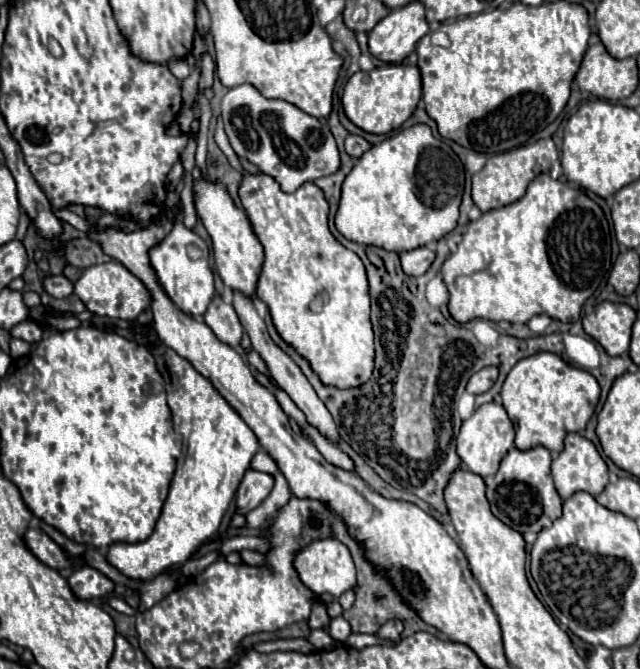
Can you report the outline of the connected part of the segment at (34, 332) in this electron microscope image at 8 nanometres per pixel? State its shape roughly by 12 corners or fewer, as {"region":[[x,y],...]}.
{"region":[[24,321],[10,331],[12,337],[36,345],[44,331],[34,321]]}

